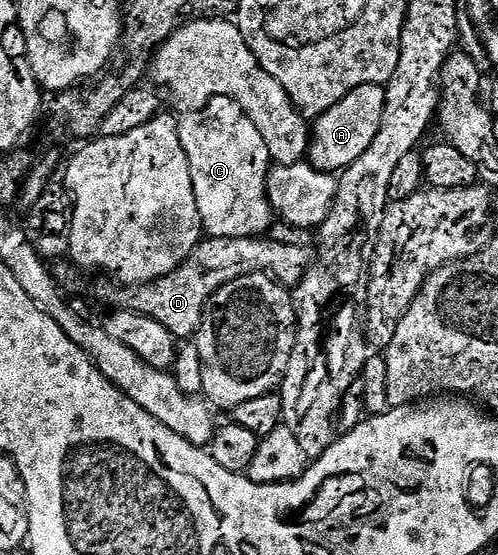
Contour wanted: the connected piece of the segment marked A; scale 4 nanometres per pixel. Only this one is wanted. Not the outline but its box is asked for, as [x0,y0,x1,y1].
[309,83,385,173]

